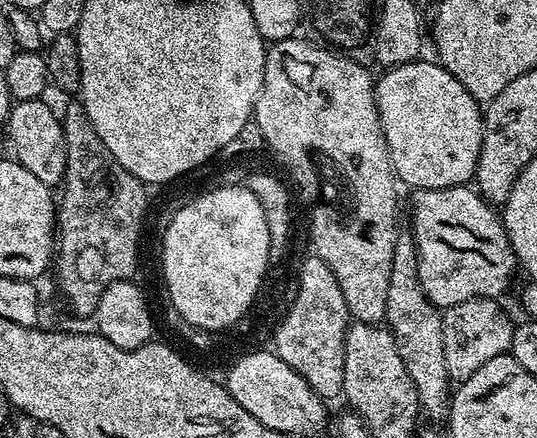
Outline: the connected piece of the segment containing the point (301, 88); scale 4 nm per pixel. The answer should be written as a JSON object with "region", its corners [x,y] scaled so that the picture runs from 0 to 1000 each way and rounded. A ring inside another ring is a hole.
{"region":[[[546,82],[529,87],[523,96],[508,96],[497,107],[492,128],[492,180],[488,183],[484,217],[477,231],[473,276],[488,301],[493,336],[514,349],[516,365],[536,386],[538,402],[551,413],[561,447],[574,459],[574,470],[581,477],[574,498],[581,505],[581,562],[588,568],[583,571],[587,587],[598,589],[615,612],[615,621],[622,621],[622,630],[629,639],[629,658],[637,658],[637,676],[644,685],[650,719],[665,735],[680,735],[696,744],[717,733],[719,667],[726,667],[726,603],[734,594],[734,557],[741,541],[741,527],[737,527],[737,425],[741,427],[741,409],[737,390],[730,386],[719,311],[711,301],[708,258],[700,244],[696,178],[685,171],[682,153],[669,151],[655,135],[661,130],[642,128],[609,103],[590,100],[581,91],[572,94],[564,96],[559,82]]]}

